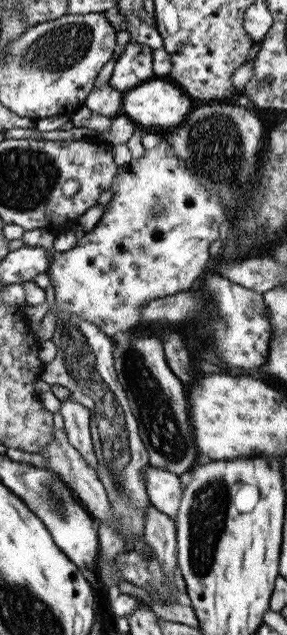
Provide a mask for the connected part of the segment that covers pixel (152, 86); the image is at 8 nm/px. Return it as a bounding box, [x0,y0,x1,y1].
[121,77,196,134]

